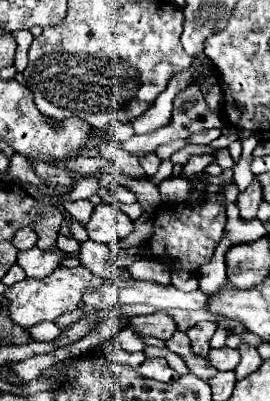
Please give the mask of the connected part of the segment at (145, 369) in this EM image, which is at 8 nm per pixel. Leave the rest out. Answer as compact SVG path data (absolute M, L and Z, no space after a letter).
M162 357L160 359L148 359L136 371L144 377L152 377L152 379L160 379L160 381L172 381L178 377L178 373L174 369L170 369Z

